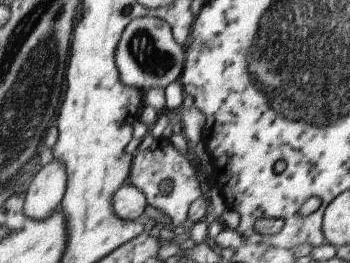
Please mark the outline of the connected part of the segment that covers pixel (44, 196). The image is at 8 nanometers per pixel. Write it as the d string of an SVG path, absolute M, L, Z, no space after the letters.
M54 158L34 175L27 190L25 213L38 220L49 217L60 207L67 186L65 162Z

